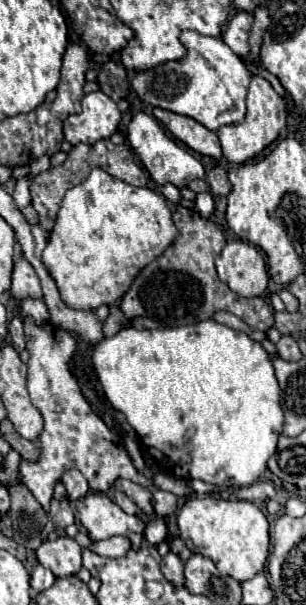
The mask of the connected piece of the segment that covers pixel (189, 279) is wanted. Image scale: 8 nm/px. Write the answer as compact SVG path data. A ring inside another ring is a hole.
M183 205L173 213L173 221L179 229L179 237L159 259L149 263L135 277L131 289L119 303L125 317L149 317L161 321L165 327L181 327L213 319L215 311L229 311L245 321L253 331L267 331L273 327L273 311L265 299L241 297L217 277L215 257L225 247L223 231L211 219L203 219L197 211Z

